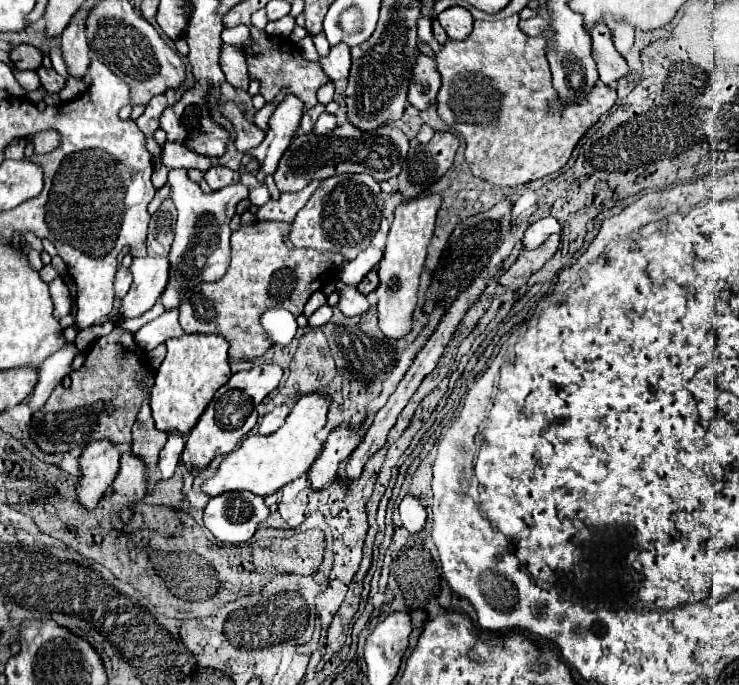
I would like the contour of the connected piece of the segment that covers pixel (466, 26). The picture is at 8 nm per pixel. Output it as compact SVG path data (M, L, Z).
M462 6L446 8L438 16L438 20L440 20L440 26L446 30L448 38L452 38L452 40L468 38L470 32L472 32L472 24L474 24L472 14L466 8L462 8Z

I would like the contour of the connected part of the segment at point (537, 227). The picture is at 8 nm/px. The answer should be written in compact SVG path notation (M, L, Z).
M542 218L538 222L534 222L526 232L524 232L524 238L522 238L522 244L524 244L524 250L534 250L538 248L550 234L556 234L560 232L560 224L556 218Z

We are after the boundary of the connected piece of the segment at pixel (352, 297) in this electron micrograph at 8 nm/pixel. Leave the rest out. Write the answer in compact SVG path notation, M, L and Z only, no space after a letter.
M340 280L334 282L336 286L336 292L340 292L340 302L338 302L338 308L346 314L346 316L356 316L356 314L364 314L370 304L366 300L364 294L358 292L356 286L350 286L350 284L344 284Z

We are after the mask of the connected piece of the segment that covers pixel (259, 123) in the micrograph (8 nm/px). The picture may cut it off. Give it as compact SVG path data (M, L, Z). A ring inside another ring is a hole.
M283 88L279 94L276 96L275 100L271 103L266 103L264 107L258 110L255 114L254 123L257 127L263 130L265 133L268 130L268 120L270 116L273 114L276 106L284 99L286 96L287 88Z

